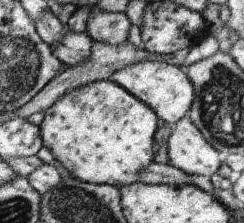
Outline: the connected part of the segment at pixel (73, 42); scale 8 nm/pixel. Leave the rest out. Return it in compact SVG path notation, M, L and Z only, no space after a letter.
M66 27L62 39L50 47L64 67L72 67L90 57L92 42L93 39L86 32L74 32Z

